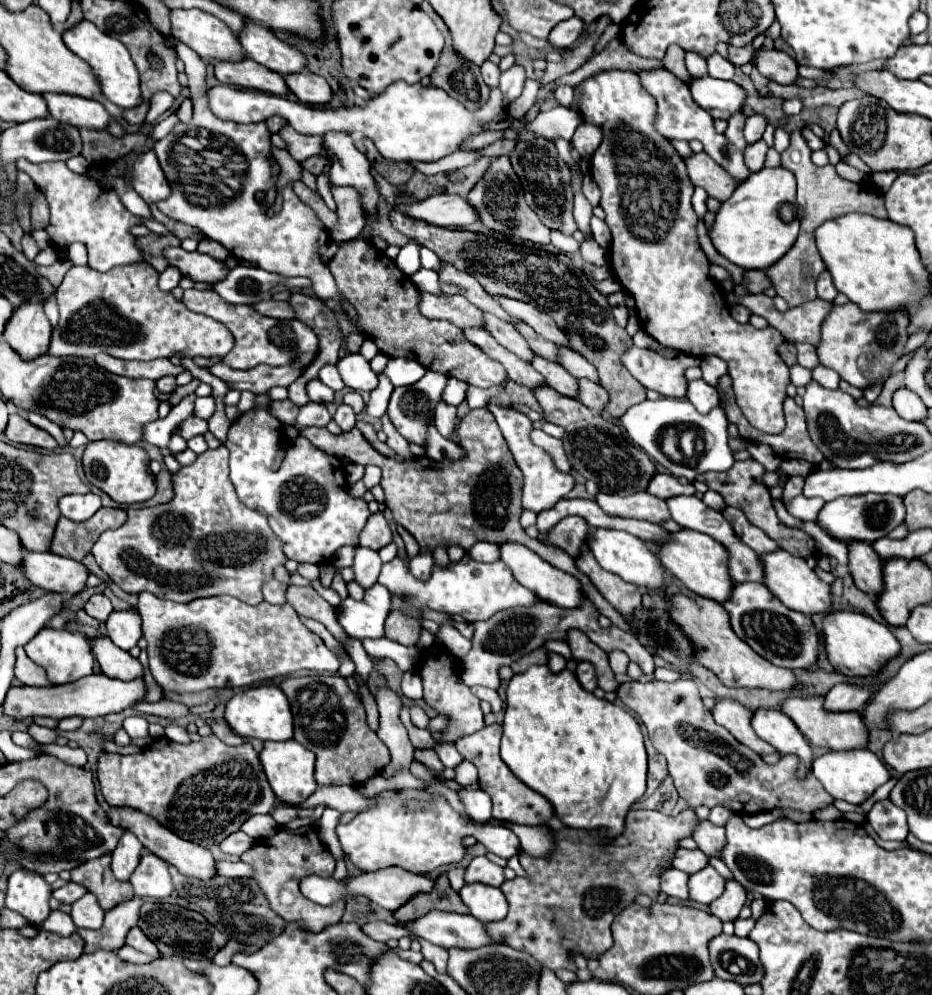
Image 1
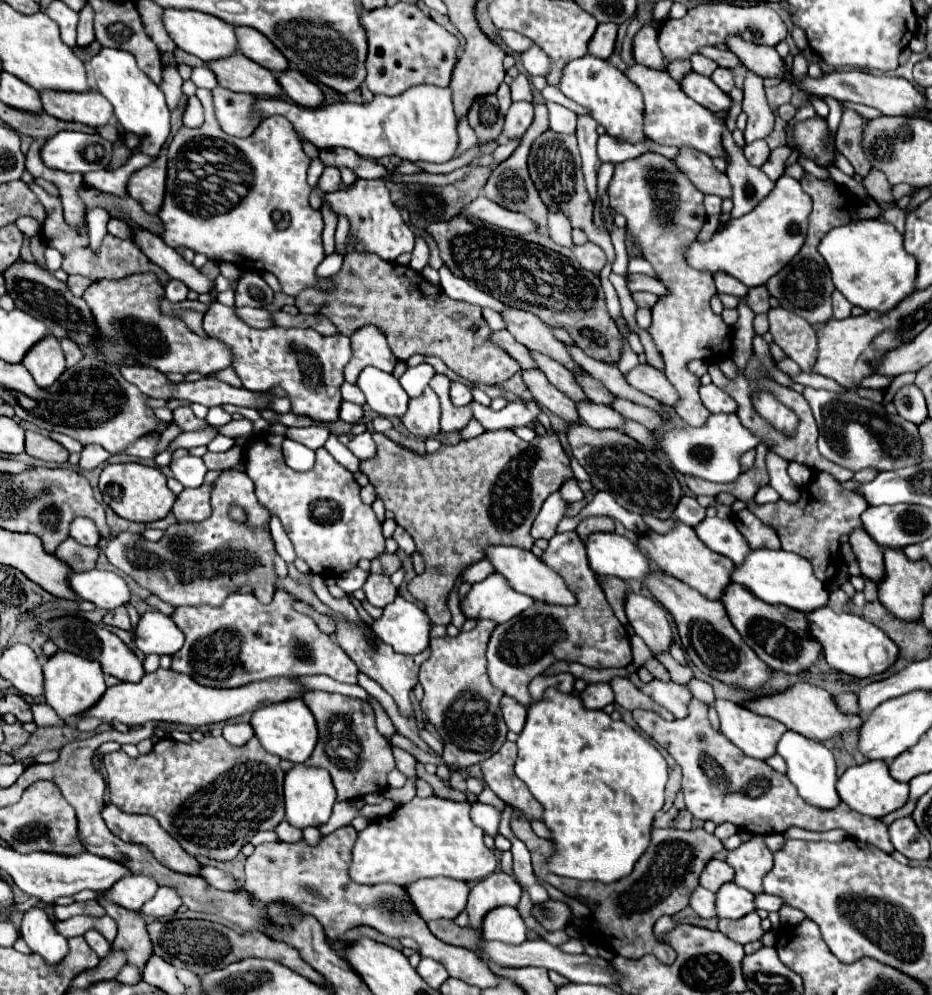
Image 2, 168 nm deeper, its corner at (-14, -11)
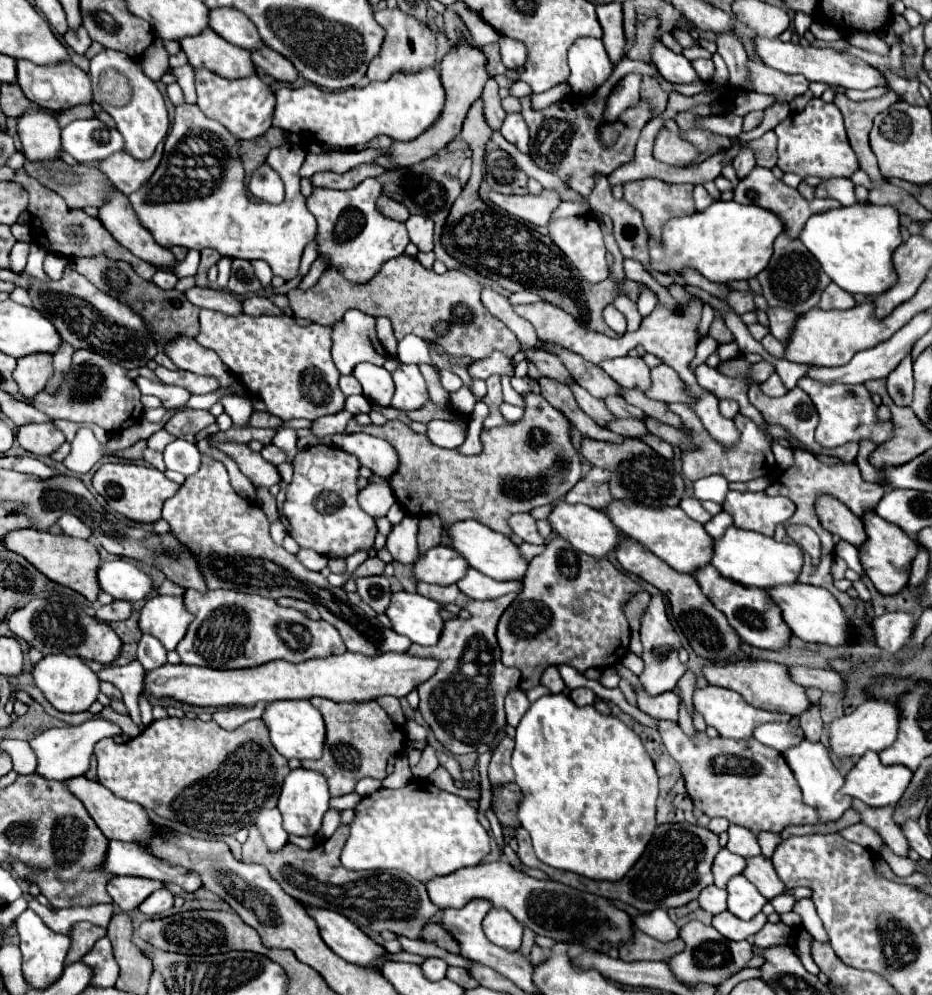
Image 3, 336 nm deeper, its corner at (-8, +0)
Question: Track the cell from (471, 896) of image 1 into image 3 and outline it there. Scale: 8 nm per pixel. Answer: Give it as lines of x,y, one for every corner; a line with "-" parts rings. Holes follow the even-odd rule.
490,909
490,913
482,923
482,929
488,941
492,941
494,945
508,951
520,949
524,929
512,915
504,913
504,909

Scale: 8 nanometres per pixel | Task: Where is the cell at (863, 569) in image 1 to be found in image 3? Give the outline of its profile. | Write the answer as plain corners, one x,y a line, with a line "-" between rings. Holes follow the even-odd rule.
820,495
816,497
816,517
822,523
824,529
830,533
840,535
840,539
862,545
864,543
864,525
862,519
856,517
844,503
840,503
832,495

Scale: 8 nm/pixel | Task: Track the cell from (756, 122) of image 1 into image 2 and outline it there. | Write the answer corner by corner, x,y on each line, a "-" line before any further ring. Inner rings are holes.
762,138
762,140
756,140
754,144
746,144
744,146
744,154
750,160
750,164
762,166
768,160
768,156
770,156
770,148
768,148
766,140

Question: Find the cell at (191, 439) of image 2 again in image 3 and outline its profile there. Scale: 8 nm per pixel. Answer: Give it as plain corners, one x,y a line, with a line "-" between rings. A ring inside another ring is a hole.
163,428
148,439
148,447
154,449
154,451
164,451
165,447
175,439
173,435
170,435
170,433

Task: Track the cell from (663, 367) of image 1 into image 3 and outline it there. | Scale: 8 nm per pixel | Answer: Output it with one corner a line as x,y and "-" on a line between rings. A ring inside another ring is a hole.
616,357
602,361
600,367
624,389
648,389
650,385
650,367
642,357

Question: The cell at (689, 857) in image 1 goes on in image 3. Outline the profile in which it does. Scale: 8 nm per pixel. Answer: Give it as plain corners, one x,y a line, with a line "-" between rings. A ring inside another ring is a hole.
722,849
716,855
716,861
712,865
712,873
714,873
714,885
718,885
720,889
726,889
726,883
730,877
744,873
746,869
746,859
740,855
730,853
728,849

